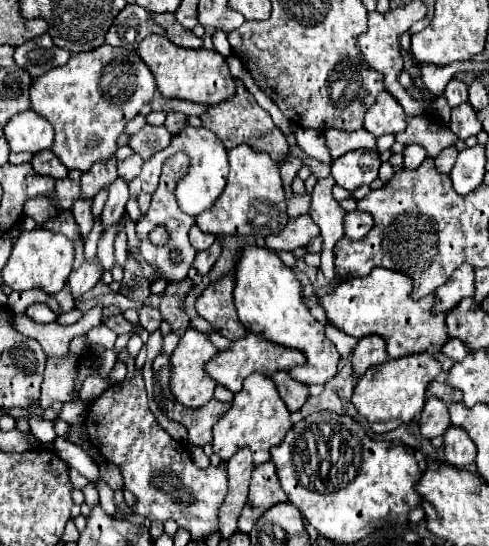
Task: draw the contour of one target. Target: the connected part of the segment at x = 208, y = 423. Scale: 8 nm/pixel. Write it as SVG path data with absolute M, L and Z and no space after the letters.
M164 367L158 377L162 391L164 391L164 397L166 397L162 411L170 419L182 423L188 429L188 443L190 445L204 447L206 443L212 443L212 427L230 409L230 403L222 403L222 401L212 399L202 409L186 409L184 405L178 405L178 401L174 401L174 397L170 397L170 387L166 385L166 377L170 377L168 367Z

